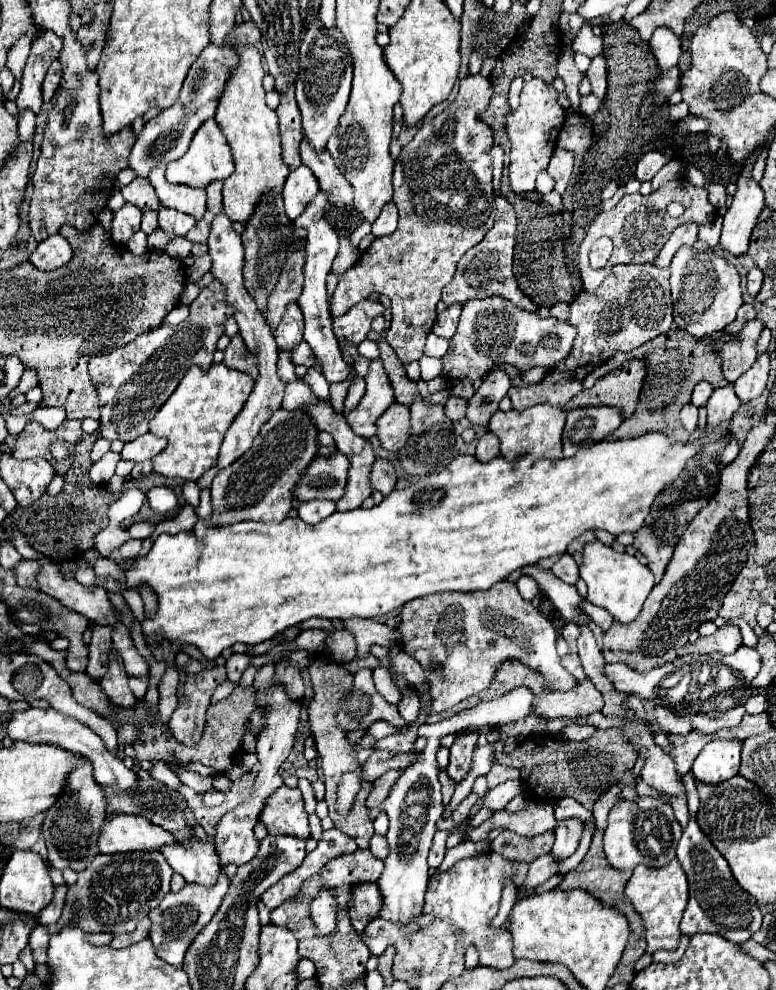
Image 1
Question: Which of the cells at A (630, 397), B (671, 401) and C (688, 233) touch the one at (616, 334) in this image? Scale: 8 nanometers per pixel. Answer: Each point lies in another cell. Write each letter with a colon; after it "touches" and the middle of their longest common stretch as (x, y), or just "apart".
A: touches (574, 396)
B: touches (658, 336)
C: touches (660, 266)

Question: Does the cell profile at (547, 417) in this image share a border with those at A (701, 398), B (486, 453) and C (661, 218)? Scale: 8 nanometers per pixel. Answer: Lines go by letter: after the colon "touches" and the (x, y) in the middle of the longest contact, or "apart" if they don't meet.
A: apart
B: touches (498, 440)
C: apart

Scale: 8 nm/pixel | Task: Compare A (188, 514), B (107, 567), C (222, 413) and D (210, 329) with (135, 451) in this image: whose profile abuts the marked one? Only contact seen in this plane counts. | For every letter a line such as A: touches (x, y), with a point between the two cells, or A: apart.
A: apart
B: apart
C: touches (159, 436)
D: touches (137, 437)

